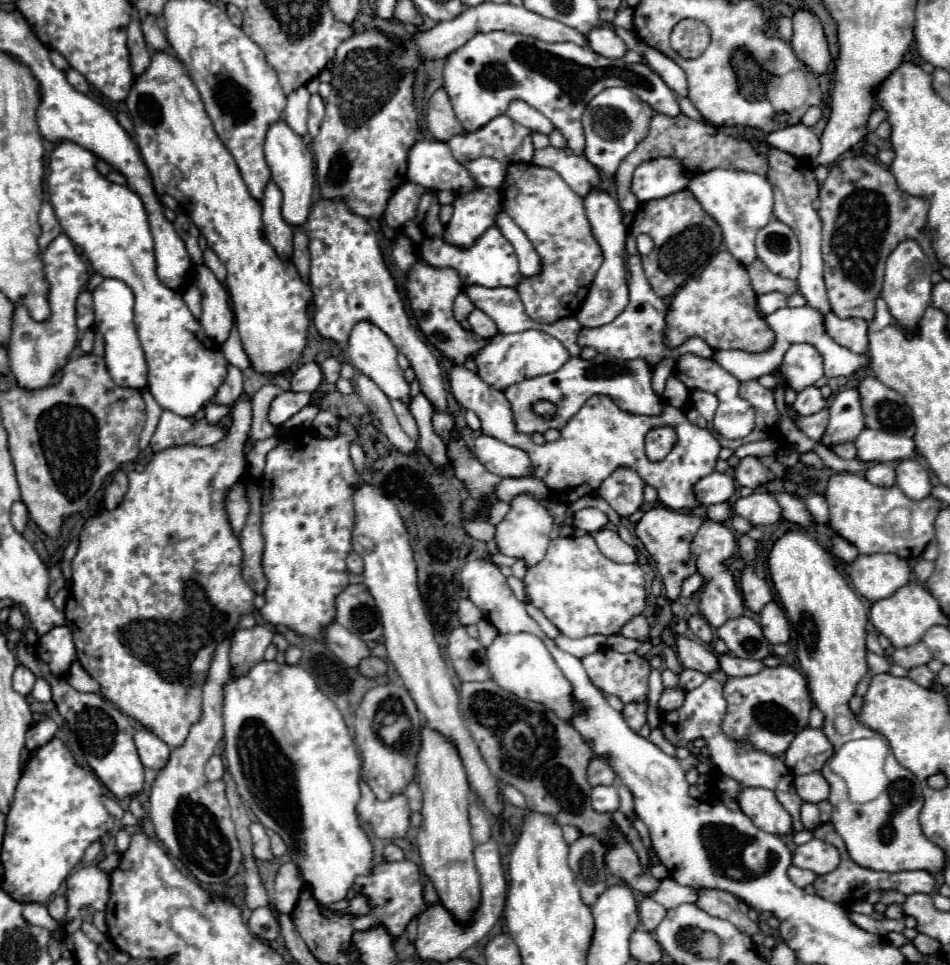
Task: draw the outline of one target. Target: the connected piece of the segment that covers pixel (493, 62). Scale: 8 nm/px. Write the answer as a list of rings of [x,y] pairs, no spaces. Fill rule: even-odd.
[[[507,31],[477,33],[463,47],[453,51],[445,59],[443,67],[443,89],[447,91],[453,111],[465,131],[477,131],[493,117],[503,115],[513,99],[521,99],[541,111],[553,121],[553,125],[565,135],[567,145],[583,155],[583,131],[581,111],[585,103],[593,99],[605,85],[619,85],[631,89],[657,113],[667,117],[679,117],[681,109],[677,97],[663,79],[653,73],[645,63],[625,63],[623,59],[607,59],[597,55],[589,47],[575,43],[543,43],[535,37]]]

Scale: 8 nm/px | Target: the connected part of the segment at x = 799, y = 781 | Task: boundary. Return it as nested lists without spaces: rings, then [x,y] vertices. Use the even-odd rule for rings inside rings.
[[[819,771],[795,777],[793,783],[795,783],[795,789],[797,789],[797,793],[799,793],[799,797],[803,801],[819,803],[819,801],[823,801],[823,799],[829,797],[829,789],[831,787],[829,787],[827,779]]]

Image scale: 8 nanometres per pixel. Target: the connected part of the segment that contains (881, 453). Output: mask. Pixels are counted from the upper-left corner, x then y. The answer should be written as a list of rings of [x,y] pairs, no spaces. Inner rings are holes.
[[[863,429],[855,439],[857,443],[857,459],[861,461],[899,461],[917,455],[917,445],[909,437],[893,435],[887,431]]]

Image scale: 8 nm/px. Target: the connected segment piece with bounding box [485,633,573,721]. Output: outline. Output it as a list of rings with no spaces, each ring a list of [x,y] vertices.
[[[529,633],[517,635],[497,635],[495,641],[485,649],[487,665],[491,671],[491,679],[505,691],[513,691],[513,695],[521,699],[533,699],[543,707],[549,707],[557,713],[559,719],[569,721],[573,717],[573,703],[569,699],[569,681],[561,675],[561,669],[553,663],[543,641]]]

